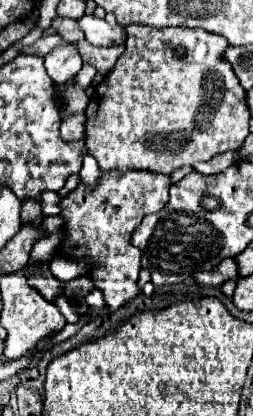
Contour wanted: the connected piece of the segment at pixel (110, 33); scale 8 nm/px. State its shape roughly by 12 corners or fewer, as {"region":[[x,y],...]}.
{"region":[[96,16],[76,20],[92,46],[122,44],[126,30]]}

